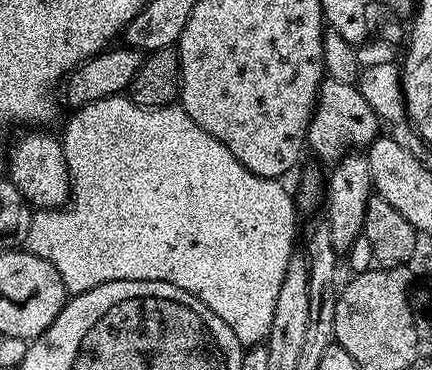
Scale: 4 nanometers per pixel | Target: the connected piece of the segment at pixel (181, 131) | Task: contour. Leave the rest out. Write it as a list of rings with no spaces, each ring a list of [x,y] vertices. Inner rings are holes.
[[[117,94],[90,102],[83,108],[75,109],[71,115],[68,125],[64,128],[64,136],[62,135],[72,187],[71,197],[62,208],[33,211],[30,230],[26,234],[23,247],[38,258],[50,262],[50,266],[58,270],[64,283],[65,293],[75,294],[94,290],[99,284],[119,280],[170,282],[178,286],[178,290],[186,290],[186,294],[210,306],[210,310],[214,310],[214,314],[218,314],[218,318],[222,318],[222,322],[226,322],[226,326],[234,330],[241,345],[263,345],[268,338],[270,322],[274,322],[274,302],[278,302],[278,289],[282,286],[282,278],[286,278],[288,264],[294,255],[292,247],[296,244],[298,204],[293,193],[291,196],[280,185],[283,183],[279,179],[259,176],[246,170],[246,166],[242,166],[242,162],[238,162],[238,158],[234,158],[234,154],[230,154],[230,150],[226,150],[226,146],[222,146],[218,138],[206,134],[206,130],[202,130],[202,126],[198,126],[198,122],[194,122],[194,118],[190,118],[190,114],[186,114],[179,106],[143,108],[128,99],[127,95]]]

